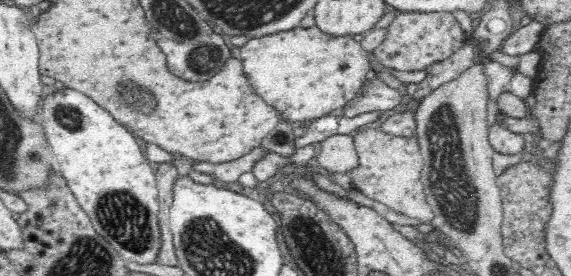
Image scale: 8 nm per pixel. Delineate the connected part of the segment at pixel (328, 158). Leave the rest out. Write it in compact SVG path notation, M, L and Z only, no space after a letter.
M334 134L318 142L316 161L326 170L346 172L358 163L352 134Z

